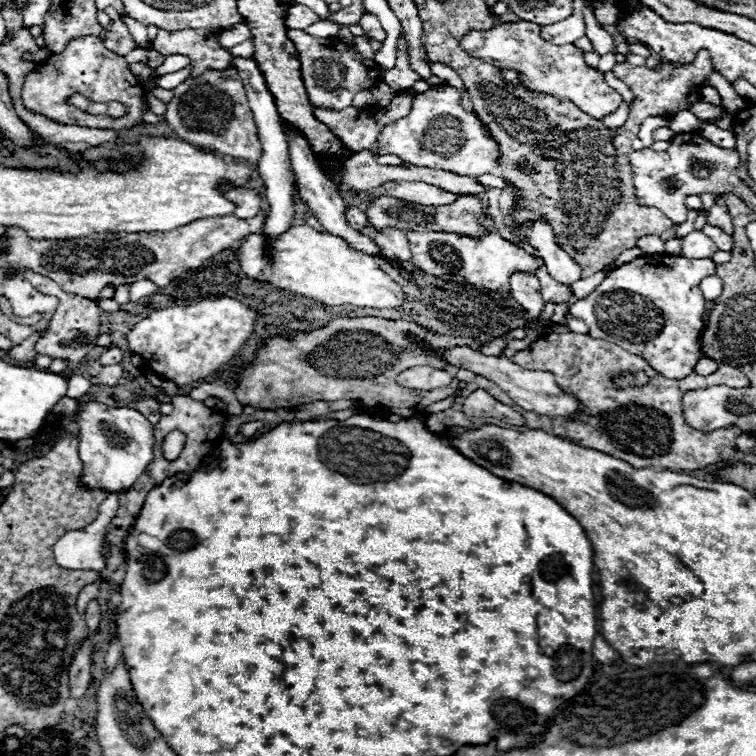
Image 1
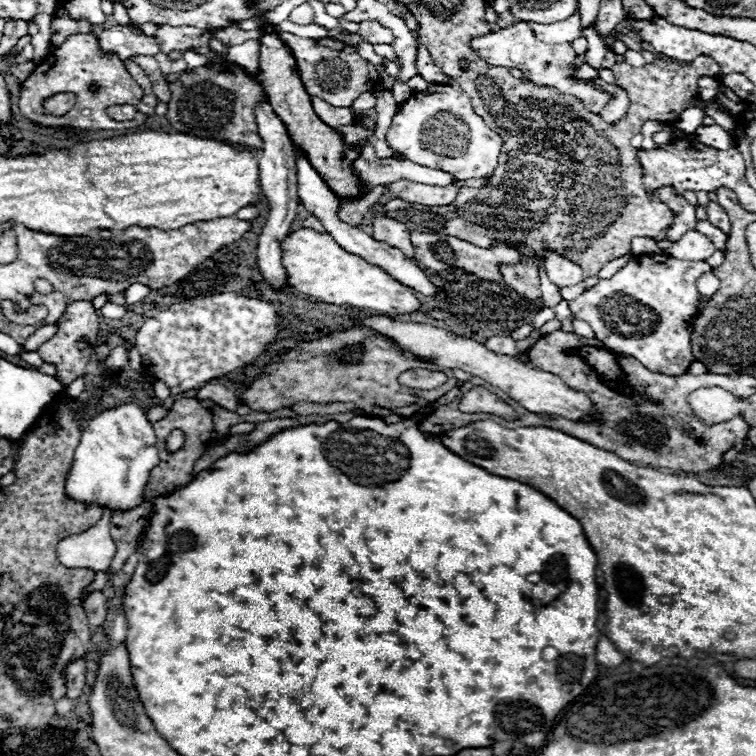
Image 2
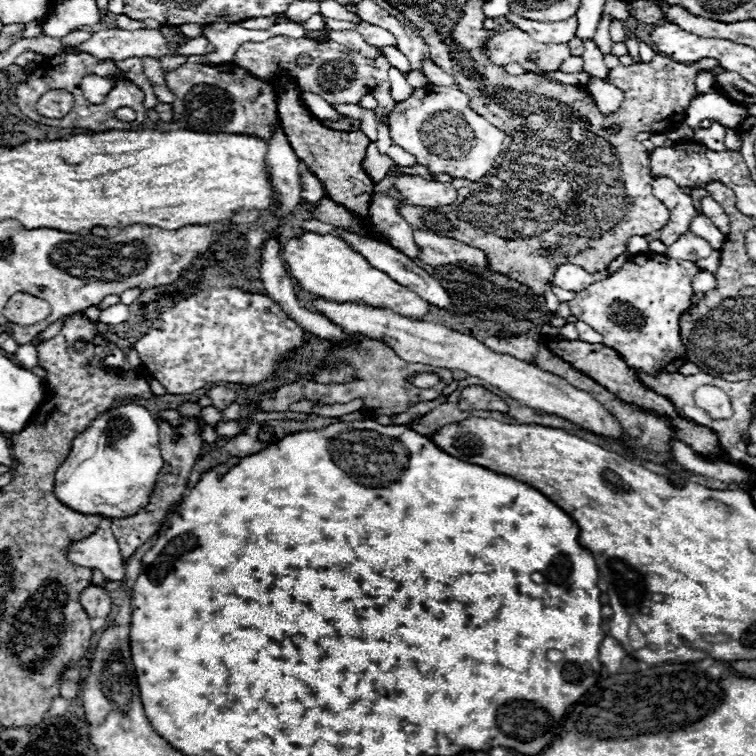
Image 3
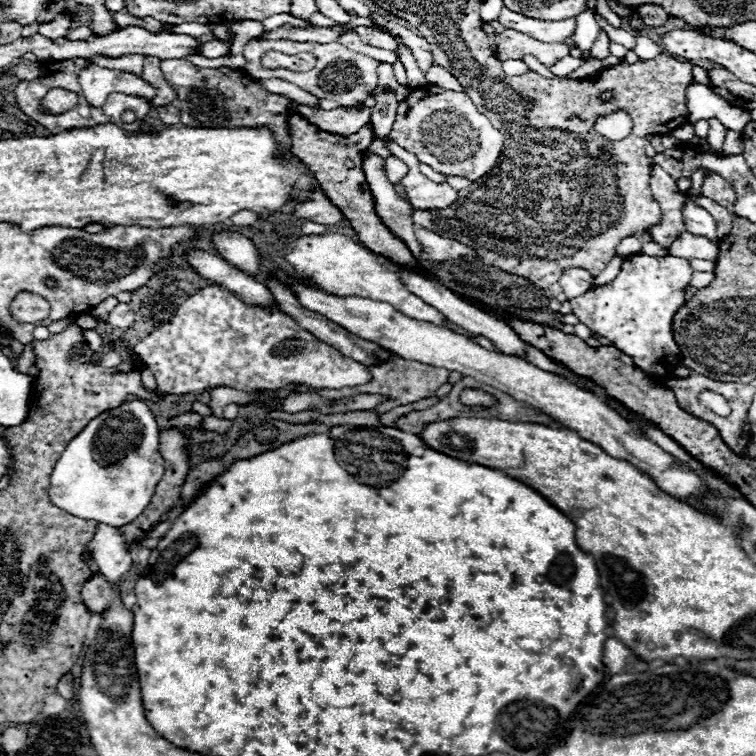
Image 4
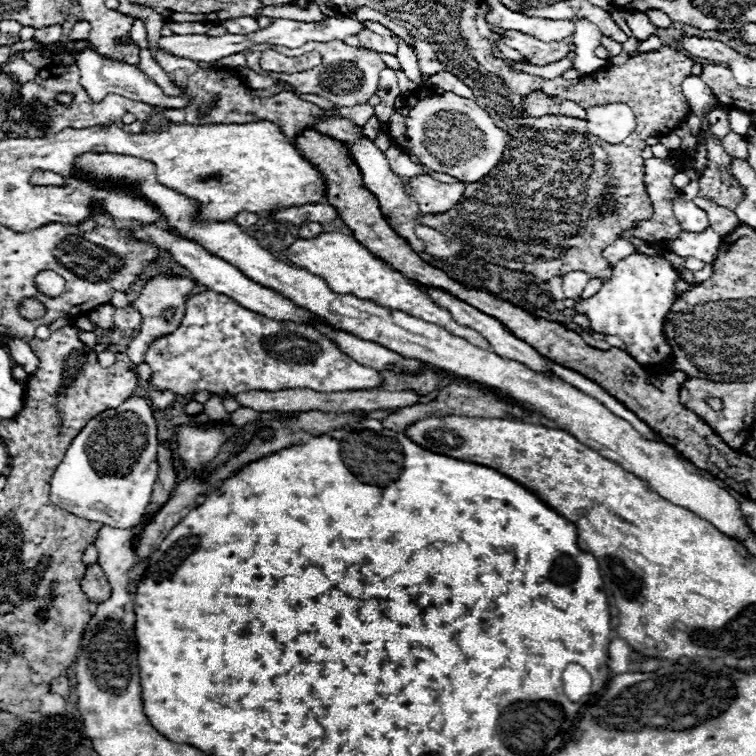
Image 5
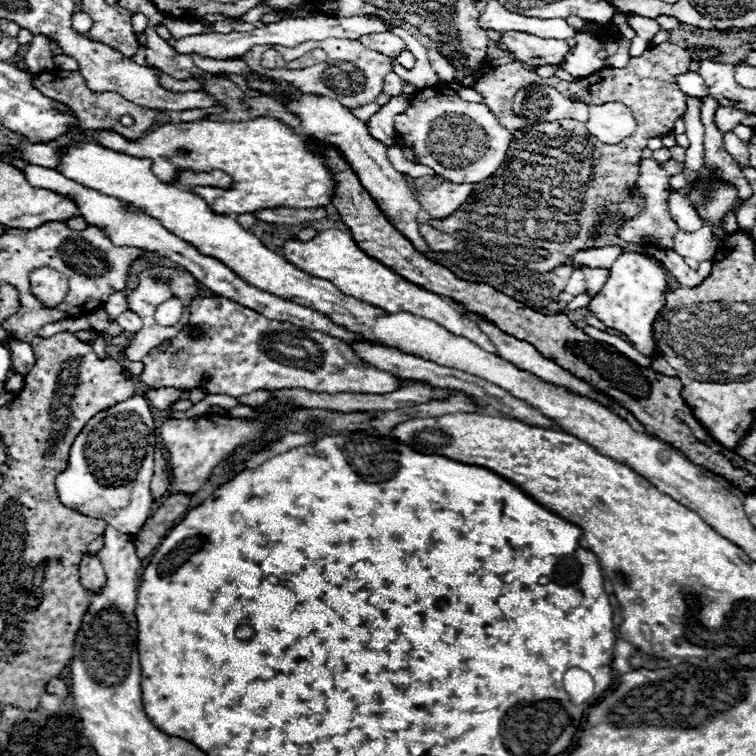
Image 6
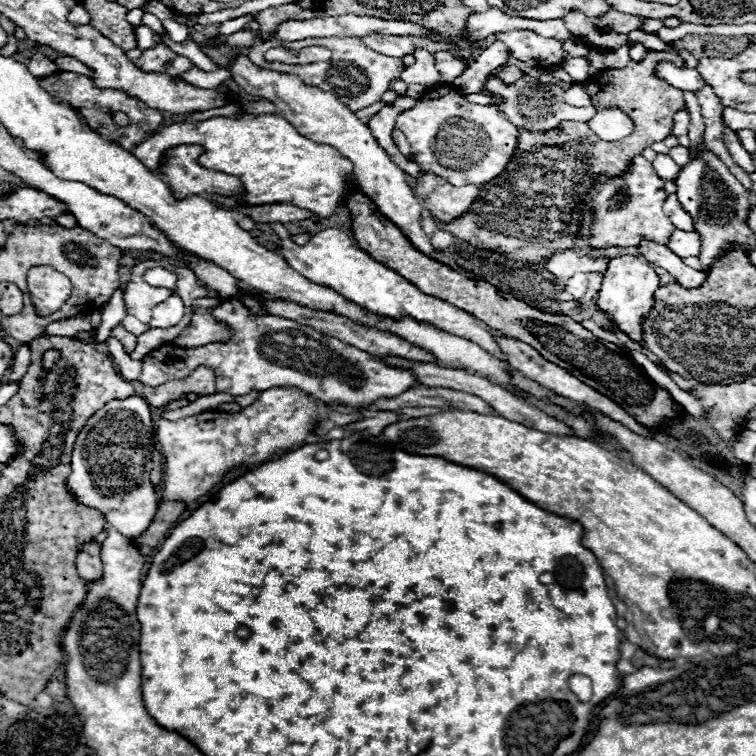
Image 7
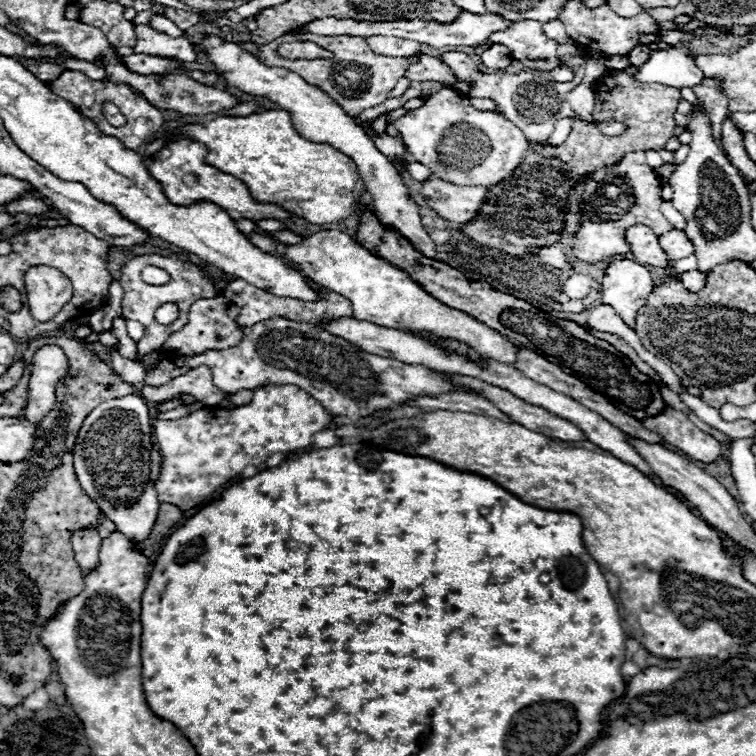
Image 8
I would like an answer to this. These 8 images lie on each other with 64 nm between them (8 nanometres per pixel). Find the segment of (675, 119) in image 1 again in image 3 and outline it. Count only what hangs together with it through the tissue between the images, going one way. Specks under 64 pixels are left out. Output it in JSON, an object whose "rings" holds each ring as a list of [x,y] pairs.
{"rings":[[[710,92],[710,94],[696,94],[688,106],[684,116],[684,124],[688,128],[698,128],[702,120],[716,120],[726,128],[738,128],[738,124],[748,116],[744,106],[736,106],[724,96]]]}

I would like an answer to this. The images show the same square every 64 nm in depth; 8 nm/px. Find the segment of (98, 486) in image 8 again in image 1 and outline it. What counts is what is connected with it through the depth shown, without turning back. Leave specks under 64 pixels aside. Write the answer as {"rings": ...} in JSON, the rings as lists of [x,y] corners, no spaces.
{"rings":[[[60,398],[47,419],[47,427],[34,438],[14,442],[16,452],[40,452],[51,438],[56,426],[65,418],[74,416],[78,424],[78,452],[84,462],[84,482],[92,488],[106,488],[108,492],[120,492],[130,488],[144,468],[152,462],[154,430],[148,420],[132,408],[112,408],[102,402],[82,402],[74,398]]]}

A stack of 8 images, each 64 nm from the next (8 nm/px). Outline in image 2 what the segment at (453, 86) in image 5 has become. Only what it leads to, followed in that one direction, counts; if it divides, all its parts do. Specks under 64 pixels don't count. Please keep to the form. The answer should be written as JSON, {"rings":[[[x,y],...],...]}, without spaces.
{"rings":[[[422,44],[418,48],[418,56],[416,56],[416,70],[430,84],[448,84],[448,76],[432,62],[428,50]]]}

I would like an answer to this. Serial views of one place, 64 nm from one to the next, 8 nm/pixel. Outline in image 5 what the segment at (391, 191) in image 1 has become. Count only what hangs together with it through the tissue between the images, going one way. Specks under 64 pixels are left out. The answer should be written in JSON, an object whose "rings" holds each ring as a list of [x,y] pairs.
{"rings":[[[430,176],[408,178],[408,194],[416,200],[422,214],[440,214],[454,208],[462,198],[462,192],[462,184],[444,184]]]}

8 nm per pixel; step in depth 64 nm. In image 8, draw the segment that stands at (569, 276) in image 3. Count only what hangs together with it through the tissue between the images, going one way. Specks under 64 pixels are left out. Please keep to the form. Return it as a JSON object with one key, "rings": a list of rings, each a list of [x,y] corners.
{"rings":[[[572,274],[566,282],[564,282],[564,292],[570,296],[570,298],[586,298],[588,292],[590,292],[590,278],[584,276],[584,274]]]}

